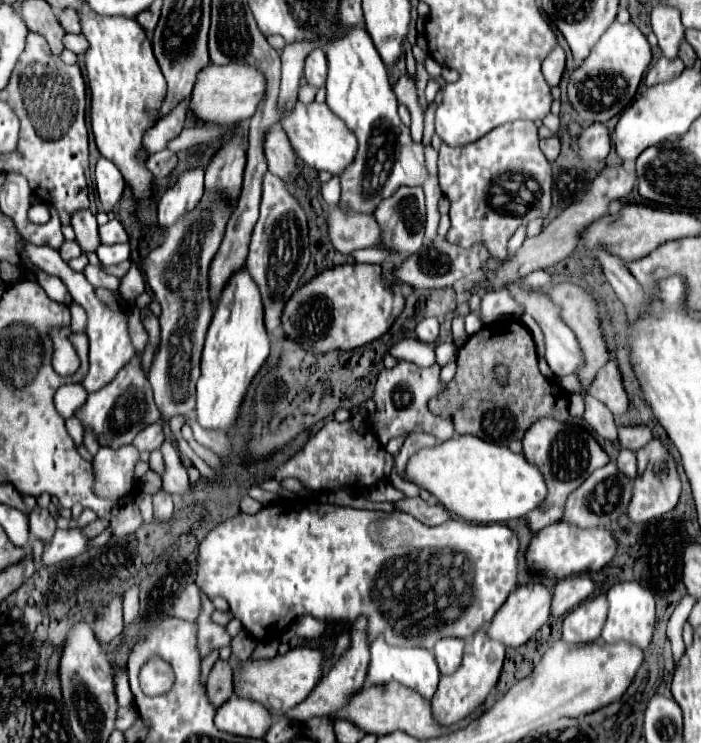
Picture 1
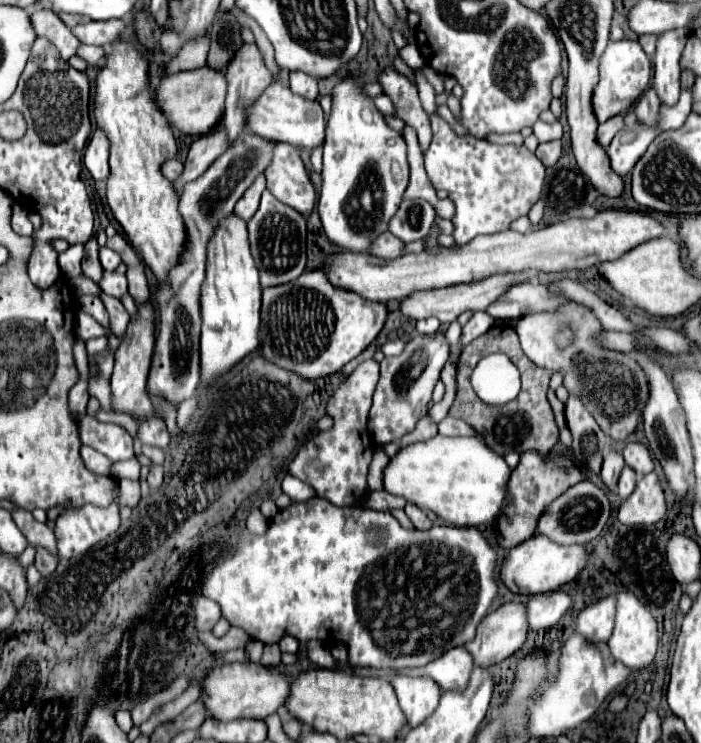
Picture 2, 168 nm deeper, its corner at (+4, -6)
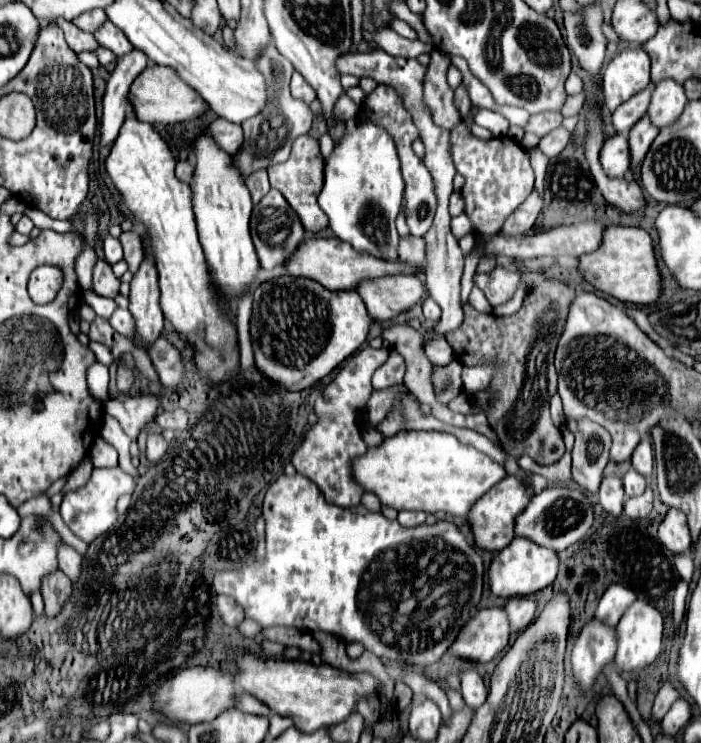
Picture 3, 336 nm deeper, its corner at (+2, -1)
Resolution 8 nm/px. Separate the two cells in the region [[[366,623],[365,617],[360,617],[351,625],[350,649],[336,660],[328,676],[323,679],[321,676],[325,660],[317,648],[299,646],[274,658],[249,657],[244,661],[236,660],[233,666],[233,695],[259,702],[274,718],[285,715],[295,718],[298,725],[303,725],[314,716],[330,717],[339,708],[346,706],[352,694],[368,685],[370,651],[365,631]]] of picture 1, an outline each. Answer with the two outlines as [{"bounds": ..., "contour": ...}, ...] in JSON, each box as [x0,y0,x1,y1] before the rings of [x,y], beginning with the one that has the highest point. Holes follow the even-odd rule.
[{"bounds":[287,617,370,725],"contour":[[[360,617],[354,625],[351,625],[349,632],[351,633],[352,645],[348,652],[336,660],[328,676],[321,679],[320,683],[310,692],[306,700],[303,700],[303,702],[300,702],[300,704],[287,712],[287,716],[295,718],[298,725],[303,725],[309,718],[314,716],[330,717],[339,708],[346,706],[352,694],[368,685],[367,670],[370,662],[370,651],[365,631],[366,623],[365,617]]]},{"bounds":[233,646,325,717],"contour":[[[301,646],[274,658],[249,657],[244,661],[236,660],[233,666],[233,695],[259,702],[270,711],[272,717],[282,717],[306,700],[320,683],[323,665],[325,660],[319,649]]]}]

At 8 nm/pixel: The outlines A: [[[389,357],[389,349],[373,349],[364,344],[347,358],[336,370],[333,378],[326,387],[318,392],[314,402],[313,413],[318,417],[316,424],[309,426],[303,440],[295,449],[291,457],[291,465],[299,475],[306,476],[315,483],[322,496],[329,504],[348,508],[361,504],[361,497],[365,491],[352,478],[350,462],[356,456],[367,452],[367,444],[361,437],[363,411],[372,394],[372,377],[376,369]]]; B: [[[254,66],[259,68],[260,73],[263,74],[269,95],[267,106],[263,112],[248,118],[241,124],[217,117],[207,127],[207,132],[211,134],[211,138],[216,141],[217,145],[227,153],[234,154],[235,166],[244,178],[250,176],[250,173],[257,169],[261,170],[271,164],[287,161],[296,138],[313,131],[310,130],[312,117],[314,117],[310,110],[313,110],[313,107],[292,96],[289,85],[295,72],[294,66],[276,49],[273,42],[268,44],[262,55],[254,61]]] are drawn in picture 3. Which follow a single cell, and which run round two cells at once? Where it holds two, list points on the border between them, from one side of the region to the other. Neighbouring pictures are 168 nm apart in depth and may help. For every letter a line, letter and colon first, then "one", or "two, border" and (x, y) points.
A: one
B: two, border (241, 124), (243, 141), (239, 148), (232, 153)

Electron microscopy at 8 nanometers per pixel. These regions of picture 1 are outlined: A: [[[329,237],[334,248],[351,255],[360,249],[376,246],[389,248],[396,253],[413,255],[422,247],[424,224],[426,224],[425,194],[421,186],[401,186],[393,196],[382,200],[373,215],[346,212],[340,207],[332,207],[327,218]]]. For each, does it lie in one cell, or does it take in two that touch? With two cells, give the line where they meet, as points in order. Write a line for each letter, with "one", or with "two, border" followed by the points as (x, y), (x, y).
A: two, border (373, 214), (381, 230), (380, 245)

